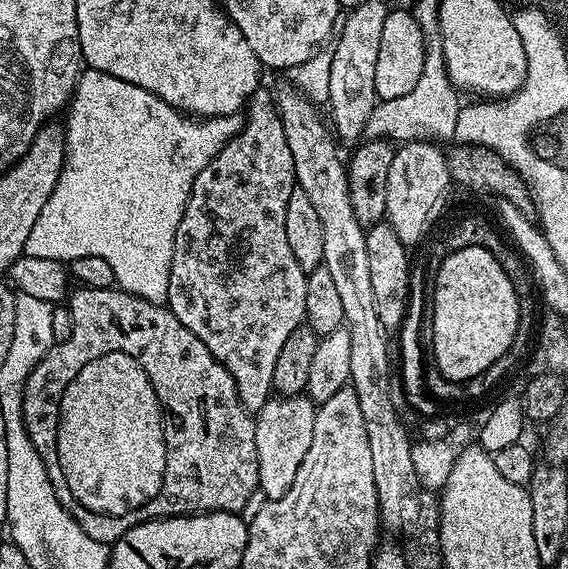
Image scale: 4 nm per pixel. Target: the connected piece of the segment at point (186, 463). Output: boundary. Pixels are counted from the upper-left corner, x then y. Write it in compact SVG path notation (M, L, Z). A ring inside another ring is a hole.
M77 286L67 296L66 305L72 314L74 329L70 333L70 341L53 343L46 357L34 365L30 377L24 386L22 399L22 417L26 431L34 449L46 465L46 473L56 490L58 501L82 525L82 533L86 537L94 537L94 541L105 545L117 543L119 539L132 527L145 523L148 519L168 519L171 515L202 515L206 511L230 511L240 513L250 495L259 488L258 481L258 445L254 441L256 420L253 412L244 408L238 397L238 389L234 377L222 364L212 356L210 349L174 317L174 313L167 306L152 304L138 296L117 289L94 289L93 287ZM121 351L133 355L144 365L150 381L153 383L154 393L167 418L164 419L166 465L165 477L159 493L143 507L136 508L125 515L100 515L91 512L80 504L67 487L66 477L63 476L62 465L58 459L58 427L59 409L65 389L74 377L78 376L82 367L102 357L103 354Z

